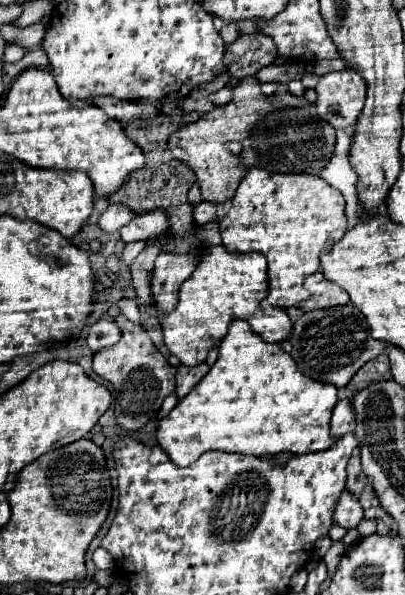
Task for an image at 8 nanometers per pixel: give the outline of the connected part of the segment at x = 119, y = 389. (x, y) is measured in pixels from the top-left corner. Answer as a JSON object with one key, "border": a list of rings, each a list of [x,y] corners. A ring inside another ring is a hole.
{"border":[[[118,315],[114,321],[120,327],[122,337],[112,347],[106,347],[94,353],[92,369],[102,379],[106,379],[114,389],[114,411],[116,411],[118,425],[122,425],[128,431],[136,431],[146,421],[156,419],[164,397],[176,387],[174,383],[176,369],[154,347],[154,343],[150,341],[142,325],[132,323],[126,315]]]}

